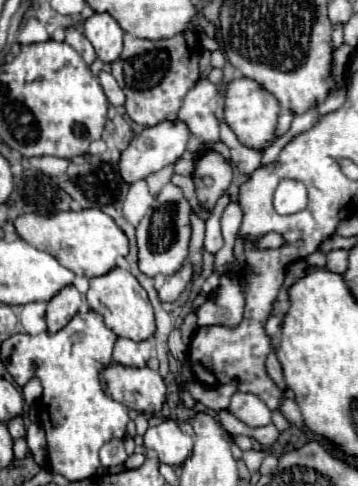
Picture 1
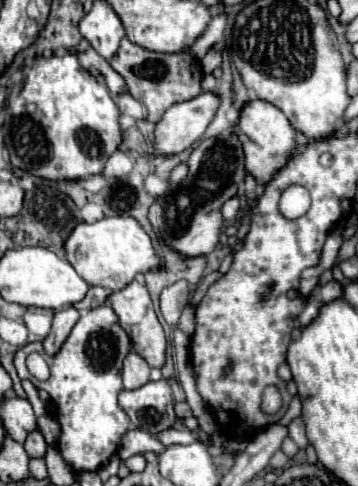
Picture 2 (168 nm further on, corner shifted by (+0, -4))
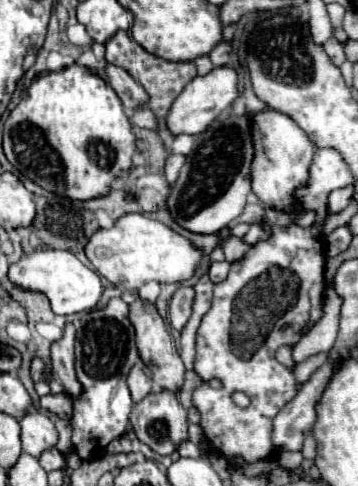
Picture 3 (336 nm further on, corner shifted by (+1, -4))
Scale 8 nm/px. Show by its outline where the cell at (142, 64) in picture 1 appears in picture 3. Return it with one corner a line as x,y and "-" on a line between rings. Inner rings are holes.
117,32
107,44
107,54
105,54
105,60
109,64
115,64
123,70
127,70
135,82
139,82
145,92
149,94
149,102
147,106
151,108
151,112
157,116
157,118
165,118
173,100
181,94
181,90
197,76
197,66
195,62
169,62
169,60
163,60
159,56
153,56
149,54
147,50
143,50
133,38
129,38
127,32

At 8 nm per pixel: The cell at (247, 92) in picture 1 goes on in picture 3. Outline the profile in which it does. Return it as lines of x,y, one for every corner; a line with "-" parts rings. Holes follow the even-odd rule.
277,110
257,112
252,119
252,138
254,158
251,162
251,184
253,192
259,196
263,206
271,206
277,210
293,208
293,190
307,182
309,164
315,152
313,142
307,134
285,114

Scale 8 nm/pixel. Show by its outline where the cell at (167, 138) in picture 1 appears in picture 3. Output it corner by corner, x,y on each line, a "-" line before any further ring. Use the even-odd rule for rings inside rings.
213,68
209,74
205,76
197,76
193,82
189,82
189,86
185,86
185,90
177,96
177,100
173,102
165,122
167,122
167,130
173,136
179,134
201,134
205,132
225,110
231,108
233,100
237,98
237,74
231,68

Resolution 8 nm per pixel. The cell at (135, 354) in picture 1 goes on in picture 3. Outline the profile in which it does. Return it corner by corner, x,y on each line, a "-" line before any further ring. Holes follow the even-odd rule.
137,364
131,368
131,372
129,372
129,376
127,376
127,386
129,386
129,390
131,390
133,402
139,402
145,394
151,392
151,380
145,376
143,368
137,366

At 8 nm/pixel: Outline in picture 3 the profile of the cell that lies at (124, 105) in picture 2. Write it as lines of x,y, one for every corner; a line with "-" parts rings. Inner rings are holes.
141,106
141,108
135,108
131,118
129,118
133,124
141,126
141,128
155,128
157,126
157,118
153,116
153,112
147,108
147,106

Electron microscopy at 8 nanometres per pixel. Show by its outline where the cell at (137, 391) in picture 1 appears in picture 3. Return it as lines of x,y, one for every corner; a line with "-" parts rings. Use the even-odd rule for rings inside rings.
171,390
151,392
141,402
133,404
133,414
129,416
133,430
141,442
151,446
157,454
171,454
177,450
177,446
187,440
187,410
177,402
175,394

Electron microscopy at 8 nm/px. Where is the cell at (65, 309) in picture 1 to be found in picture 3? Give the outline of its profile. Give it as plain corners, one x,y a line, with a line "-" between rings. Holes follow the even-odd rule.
67,322
63,338
51,344
51,366
61,384
65,386
65,392
77,396
81,394
81,384
77,382
73,368
73,342
75,342
75,328
71,322

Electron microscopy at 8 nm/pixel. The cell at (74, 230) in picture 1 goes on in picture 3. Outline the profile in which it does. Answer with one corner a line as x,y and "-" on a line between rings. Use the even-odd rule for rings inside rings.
125,214
115,220
113,228
97,230
85,244
85,256
95,270
121,290
139,290
145,282
181,282
193,276
201,260
201,250
193,248
187,238
169,230
157,220
143,214

